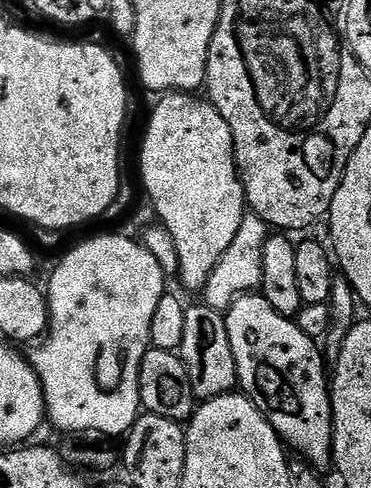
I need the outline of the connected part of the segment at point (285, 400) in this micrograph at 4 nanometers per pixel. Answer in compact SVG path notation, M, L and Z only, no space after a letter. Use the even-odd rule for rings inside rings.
M253 292L251 294L241 294L240 297L232 301L232 305L228 307L224 314L226 320L226 332L230 332L230 348L234 348L234 364L236 365L236 380L239 389L248 399L255 404L262 412L262 416L266 416L266 420L273 428L276 429L276 434L280 437L280 441L293 455L299 456L303 461L309 462L311 466L316 467L317 471L324 472L324 469L333 465L332 461L332 396L330 393L330 378L324 374L324 362L326 363L325 355L318 347L317 339L306 336L306 332L302 332L302 328L295 320L282 316L278 312L274 312L274 308L270 308L270 300L266 300L263 294Z

